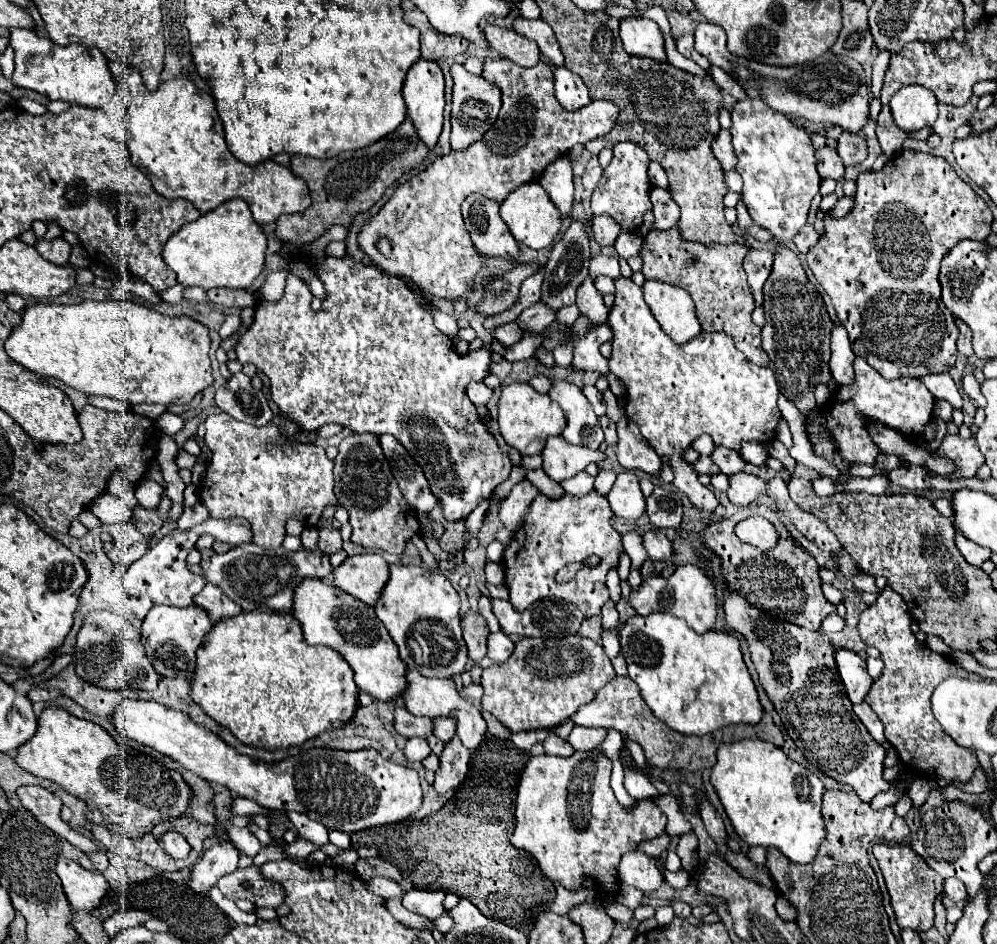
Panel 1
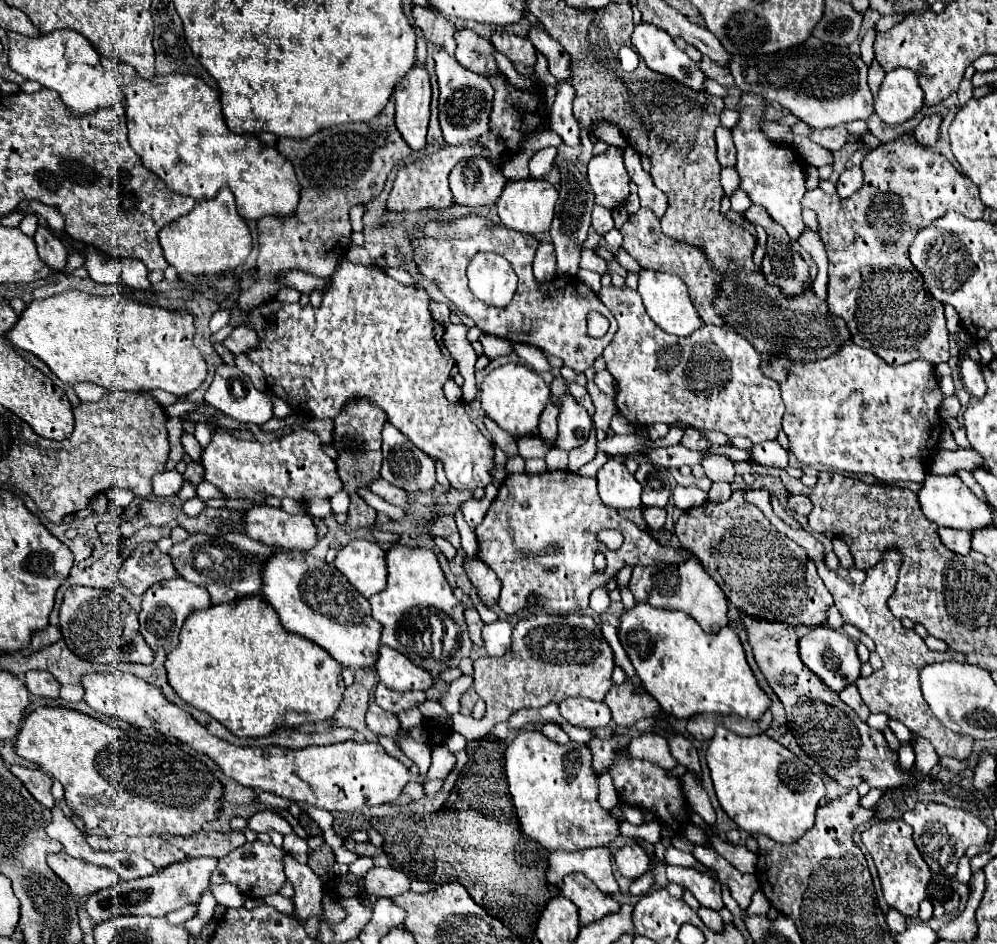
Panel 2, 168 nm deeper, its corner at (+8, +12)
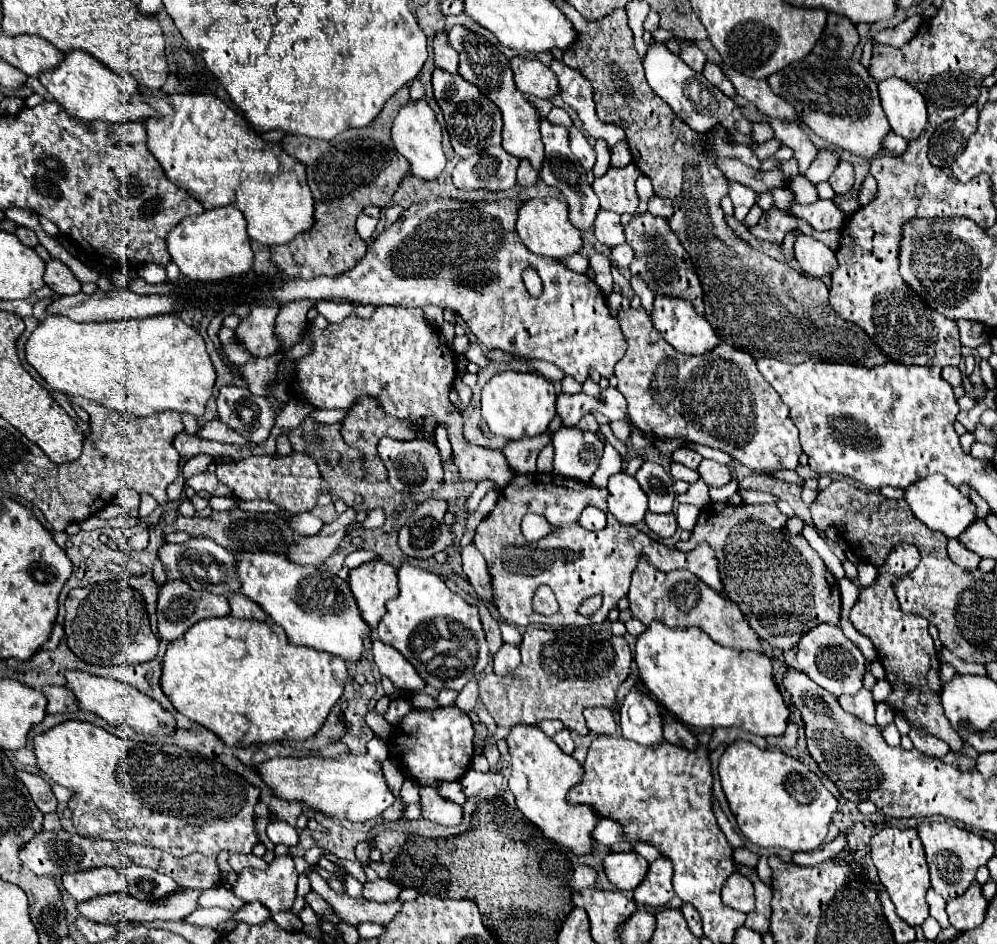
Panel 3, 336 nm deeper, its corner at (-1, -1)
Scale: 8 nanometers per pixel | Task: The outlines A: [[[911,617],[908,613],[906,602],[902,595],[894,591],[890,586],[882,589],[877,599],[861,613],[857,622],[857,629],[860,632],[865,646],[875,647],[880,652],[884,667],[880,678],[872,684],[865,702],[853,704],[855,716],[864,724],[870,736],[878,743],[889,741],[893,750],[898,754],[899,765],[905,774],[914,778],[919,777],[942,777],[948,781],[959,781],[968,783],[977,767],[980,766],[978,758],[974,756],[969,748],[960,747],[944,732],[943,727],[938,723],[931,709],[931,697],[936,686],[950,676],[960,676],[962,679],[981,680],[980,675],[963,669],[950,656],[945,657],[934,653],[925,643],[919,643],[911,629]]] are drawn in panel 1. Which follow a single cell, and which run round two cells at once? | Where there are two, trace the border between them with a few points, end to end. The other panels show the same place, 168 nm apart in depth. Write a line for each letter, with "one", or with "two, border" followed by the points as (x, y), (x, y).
A: two, border (865, 701), (883, 724), (883, 735), (886, 740)

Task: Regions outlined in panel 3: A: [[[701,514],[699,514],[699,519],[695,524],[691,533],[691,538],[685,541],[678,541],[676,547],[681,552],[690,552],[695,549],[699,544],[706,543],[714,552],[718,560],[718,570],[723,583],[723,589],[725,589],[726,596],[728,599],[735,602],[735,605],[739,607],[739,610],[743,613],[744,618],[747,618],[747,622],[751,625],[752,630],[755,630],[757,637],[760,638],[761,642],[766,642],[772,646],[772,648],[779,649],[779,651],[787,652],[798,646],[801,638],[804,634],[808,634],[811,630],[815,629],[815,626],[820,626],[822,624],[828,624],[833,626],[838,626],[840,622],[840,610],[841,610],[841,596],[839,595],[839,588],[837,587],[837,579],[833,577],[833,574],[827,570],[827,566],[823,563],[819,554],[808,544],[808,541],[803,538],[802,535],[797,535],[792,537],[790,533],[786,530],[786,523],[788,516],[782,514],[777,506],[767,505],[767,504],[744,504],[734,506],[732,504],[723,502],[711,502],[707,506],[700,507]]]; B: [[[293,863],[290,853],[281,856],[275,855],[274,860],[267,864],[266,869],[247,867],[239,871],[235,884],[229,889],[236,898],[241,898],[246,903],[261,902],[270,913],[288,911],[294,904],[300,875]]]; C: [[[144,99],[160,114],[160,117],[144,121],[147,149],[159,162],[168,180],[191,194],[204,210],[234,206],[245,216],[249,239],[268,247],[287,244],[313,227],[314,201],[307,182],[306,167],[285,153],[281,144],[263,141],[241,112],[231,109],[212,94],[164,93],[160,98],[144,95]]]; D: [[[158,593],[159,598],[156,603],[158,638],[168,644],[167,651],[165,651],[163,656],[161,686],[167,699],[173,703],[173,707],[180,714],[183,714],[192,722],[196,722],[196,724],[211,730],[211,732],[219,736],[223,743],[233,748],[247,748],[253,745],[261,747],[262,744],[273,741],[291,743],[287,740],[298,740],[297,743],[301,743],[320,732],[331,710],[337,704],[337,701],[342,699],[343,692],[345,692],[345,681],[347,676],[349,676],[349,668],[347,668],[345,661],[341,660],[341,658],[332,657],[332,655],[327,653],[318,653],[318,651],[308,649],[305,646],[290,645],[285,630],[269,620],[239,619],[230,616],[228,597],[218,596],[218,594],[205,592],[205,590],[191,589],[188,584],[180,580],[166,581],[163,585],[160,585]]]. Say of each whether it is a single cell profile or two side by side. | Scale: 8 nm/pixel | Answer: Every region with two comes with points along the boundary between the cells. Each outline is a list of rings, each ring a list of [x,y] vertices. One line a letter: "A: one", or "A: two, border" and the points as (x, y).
A: one
B: one
C: one
D: two, border (229, 615), (201, 619), (182, 637), (168, 644)

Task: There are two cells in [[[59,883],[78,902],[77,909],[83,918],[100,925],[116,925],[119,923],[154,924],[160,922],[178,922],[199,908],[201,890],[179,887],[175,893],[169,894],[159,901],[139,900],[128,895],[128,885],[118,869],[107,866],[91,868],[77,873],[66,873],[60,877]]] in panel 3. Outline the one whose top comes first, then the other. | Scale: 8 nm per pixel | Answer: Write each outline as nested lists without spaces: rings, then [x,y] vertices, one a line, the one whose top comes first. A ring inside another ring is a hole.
[[[107,866],[66,873],[59,883],[78,903],[102,895],[128,893],[128,885],[118,869]]]
[[[179,887],[178,890],[175,890],[175,893],[161,898],[159,901],[144,901],[128,895],[128,893],[114,893],[91,898],[87,902],[78,903],[76,908],[82,914],[83,918],[87,918],[87,920],[100,925],[116,925],[131,922],[144,924],[154,924],[157,921],[166,923],[178,922],[184,921],[189,914],[200,907],[199,896],[201,896],[201,893],[201,890]]]

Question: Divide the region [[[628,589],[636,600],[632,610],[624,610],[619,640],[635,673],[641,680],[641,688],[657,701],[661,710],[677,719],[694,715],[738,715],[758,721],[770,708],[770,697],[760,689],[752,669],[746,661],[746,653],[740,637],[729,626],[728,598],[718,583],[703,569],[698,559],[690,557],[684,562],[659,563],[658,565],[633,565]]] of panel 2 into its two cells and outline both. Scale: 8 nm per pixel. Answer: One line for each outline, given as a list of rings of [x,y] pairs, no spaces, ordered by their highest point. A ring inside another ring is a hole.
[[[690,557],[684,562],[659,563],[658,565],[633,565],[628,583],[637,603],[650,604],[659,609],[688,613],[703,631],[708,634],[718,633],[722,627],[729,626],[728,598],[718,583],[703,569],[698,559]]]
[[[637,603],[632,610],[624,610],[619,640],[635,673],[641,680],[641,688],[657,701],[661,710],[677,719],[687,719],[694,715],[719,714],[738,715],[747,720],[758,721],[770,708],[770,697],[760,689],[752,669],[746,661],[746,653],[740,637],[731,626],[722,627],[718,633],[705,633],[688,613],[659,609],[650,604]]]

